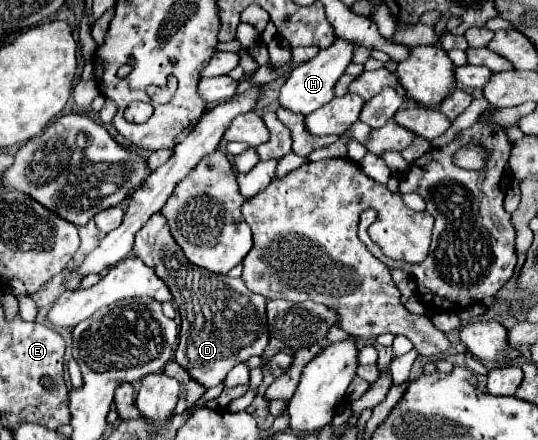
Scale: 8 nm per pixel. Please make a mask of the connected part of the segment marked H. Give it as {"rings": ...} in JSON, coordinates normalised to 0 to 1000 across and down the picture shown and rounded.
{"rings":[[[625,89],[613,107],[599,111],[584,134],[554,148],[520,202],[520,243],[535,248],[543,257],[572,261],[572,257],[595,248],[599,239],[606,239],[610,230],[617,230],[621,193],[625,193],[628,175],[639,166],[643,148],[654,139],[654,111],[658,111],[654,98],[647,98],[639,89]]]}

